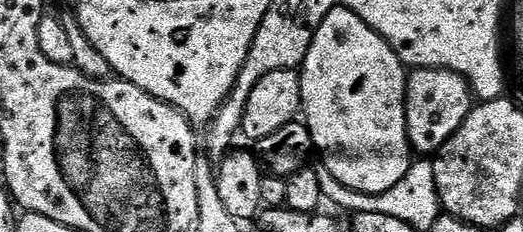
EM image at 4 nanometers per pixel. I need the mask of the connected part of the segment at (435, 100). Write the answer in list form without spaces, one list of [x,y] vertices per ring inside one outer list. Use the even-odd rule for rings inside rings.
[[[417,69],[407,78],[405,123],[412,150],[416,154],[438,154],[439,150],[470,114],[473,94],[470,85],[461,76],[448,69]]]

